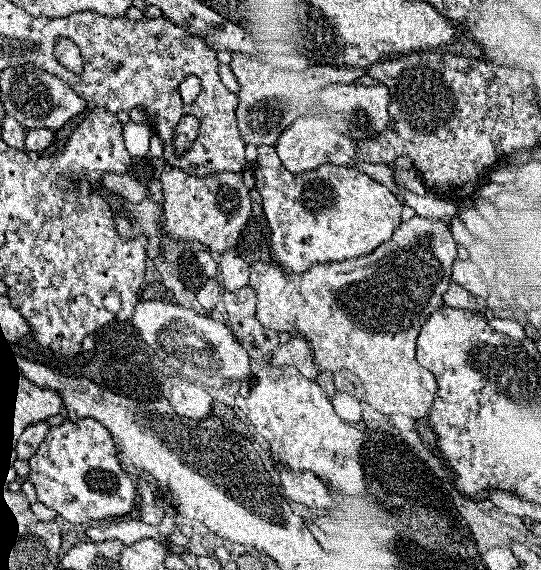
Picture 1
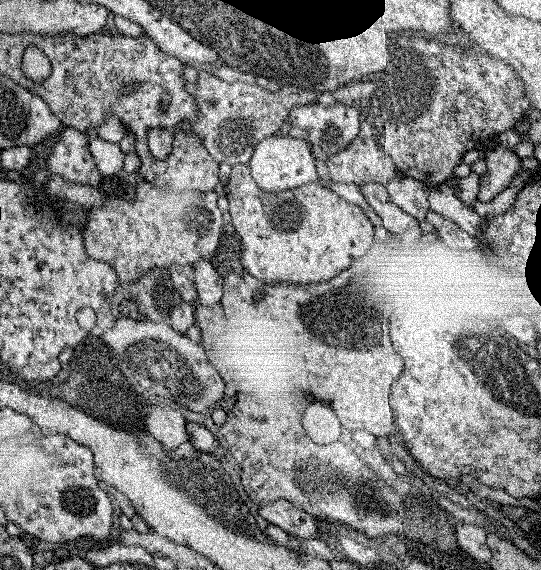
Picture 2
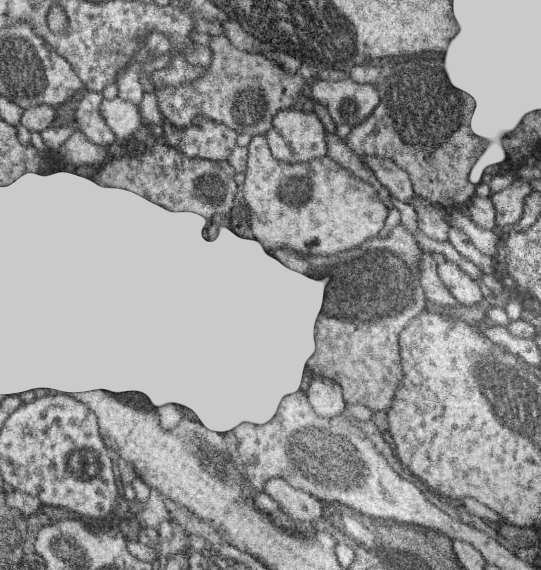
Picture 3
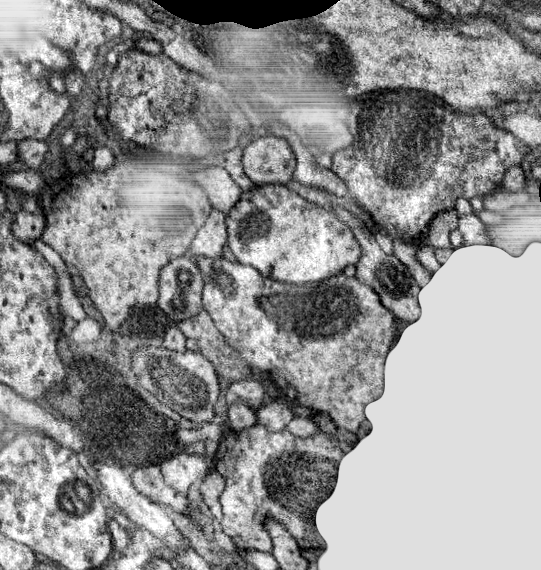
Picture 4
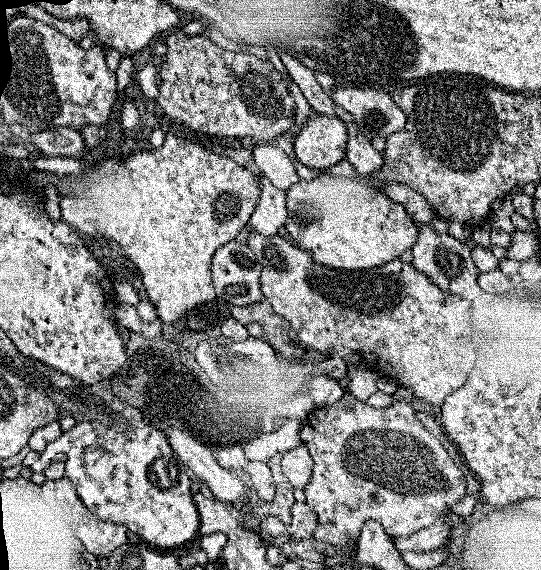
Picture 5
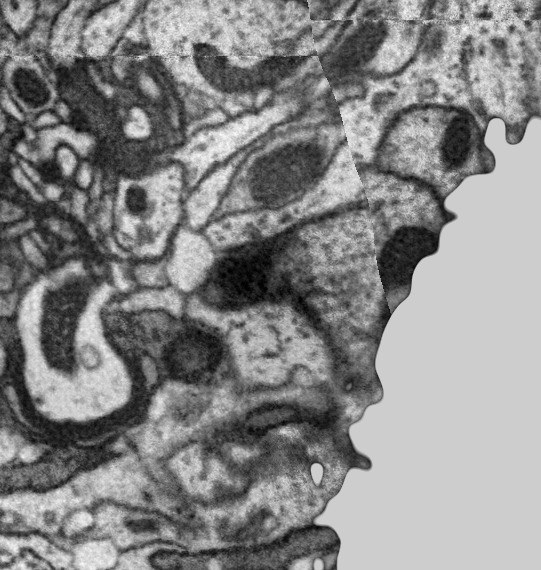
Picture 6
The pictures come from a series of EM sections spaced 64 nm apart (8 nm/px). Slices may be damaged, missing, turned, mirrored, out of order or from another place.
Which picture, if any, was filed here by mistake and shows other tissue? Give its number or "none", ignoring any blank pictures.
6

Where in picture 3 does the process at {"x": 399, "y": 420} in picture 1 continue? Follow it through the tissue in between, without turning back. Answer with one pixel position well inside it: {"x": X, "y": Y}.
{"x": 361, "y": 413}

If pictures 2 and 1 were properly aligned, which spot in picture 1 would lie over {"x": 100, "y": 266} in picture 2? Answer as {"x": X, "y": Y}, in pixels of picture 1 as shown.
{"x": 127, "y": 247}

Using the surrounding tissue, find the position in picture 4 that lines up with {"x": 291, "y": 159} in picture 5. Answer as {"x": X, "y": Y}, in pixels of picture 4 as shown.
{"x": 236, "y": 174}

